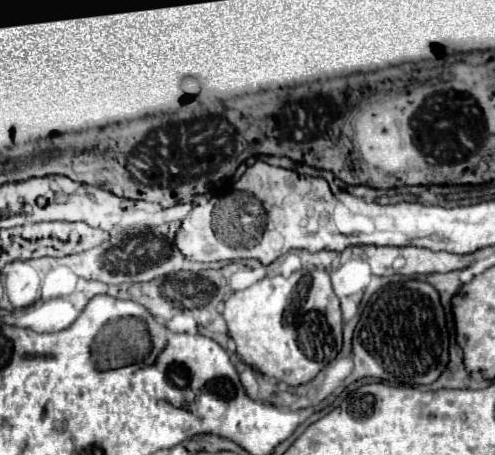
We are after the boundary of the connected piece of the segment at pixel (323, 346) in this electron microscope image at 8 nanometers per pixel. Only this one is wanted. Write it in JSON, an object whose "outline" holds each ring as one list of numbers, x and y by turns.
{"outline":[[300,269,300,271,292,273,290,277,282,277,282,275,264,277,262,281,250,285,248,289,234,291,234,293,230,295,230,299,224,303,222,317,224,317,226,325,228,325,228,335,236,341,236,353,238,353,238,357,240,357,246,365,250,365,250,367,254,367,256,371,260,371,262,375,274,377,276,381,286,383,286,385,302,385,302,383,312,381,312,379,328,365,328,361,332,361,332,359,338,355,338,351,342,349,342,315,340,315,340,303,338,303,338,297,334,295,334,291,332,291,330,275,328,275,326,271,322,271,322,269,312,269,312,271,310,271,310,269]]}

